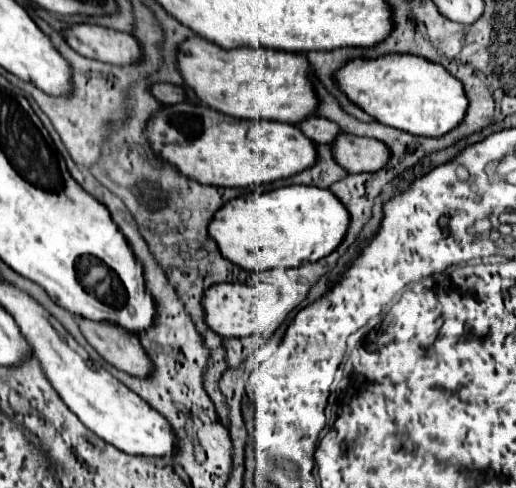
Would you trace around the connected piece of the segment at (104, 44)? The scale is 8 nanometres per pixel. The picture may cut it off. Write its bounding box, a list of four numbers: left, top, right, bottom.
[60,23,140,65]

